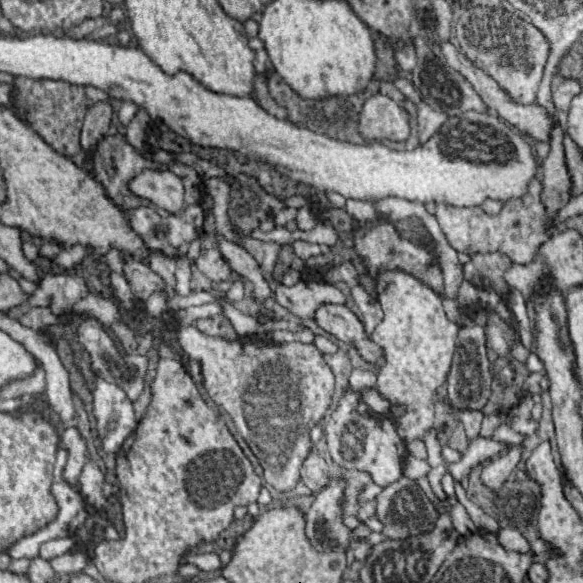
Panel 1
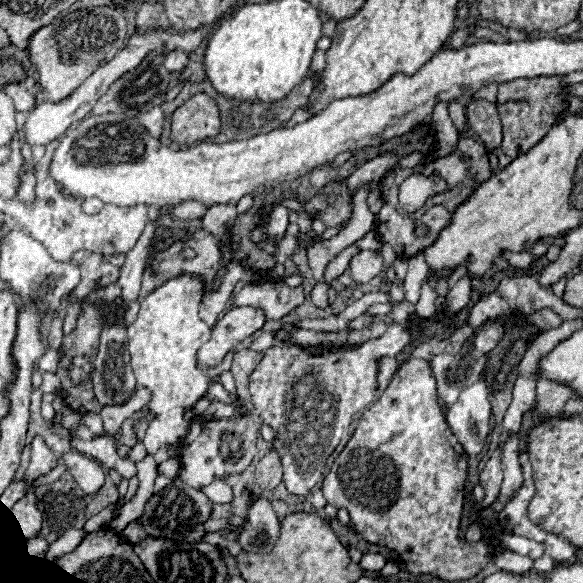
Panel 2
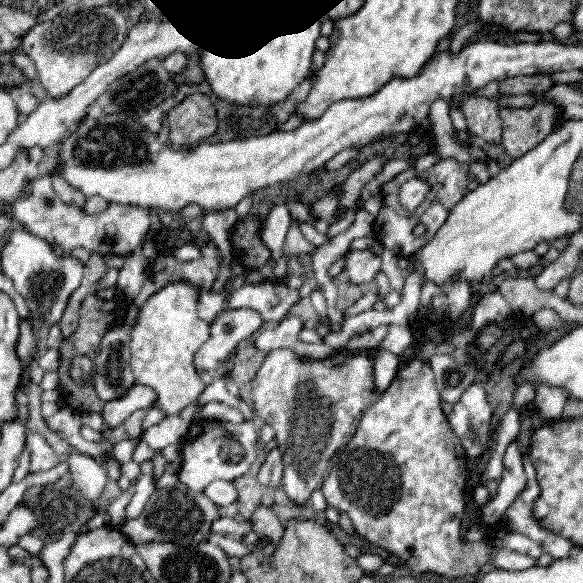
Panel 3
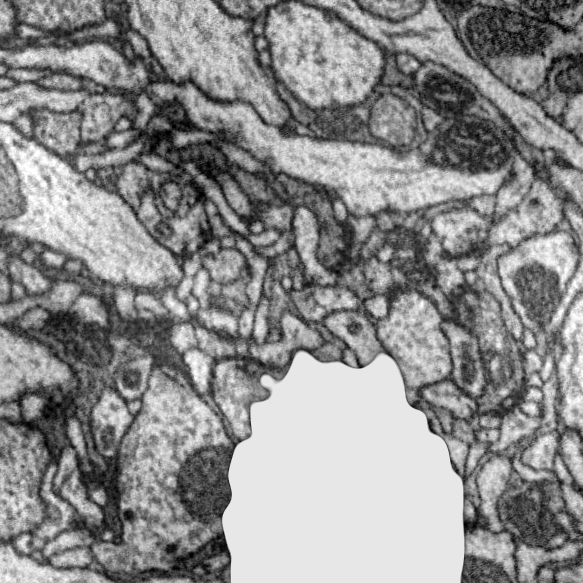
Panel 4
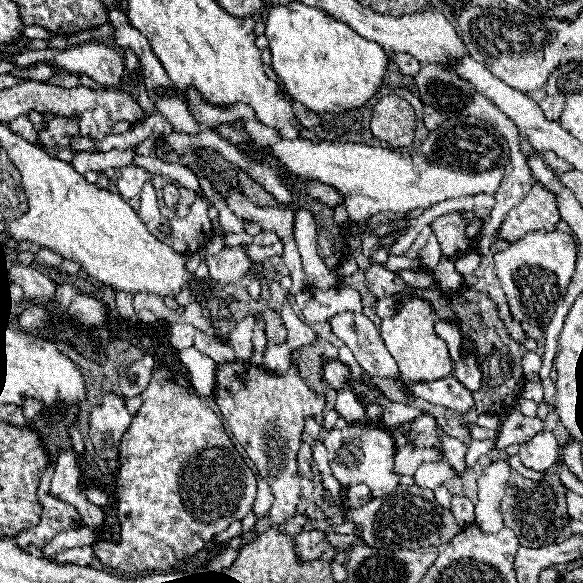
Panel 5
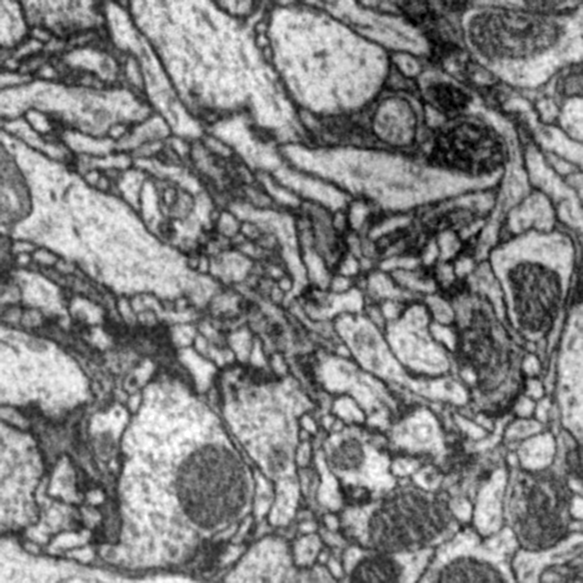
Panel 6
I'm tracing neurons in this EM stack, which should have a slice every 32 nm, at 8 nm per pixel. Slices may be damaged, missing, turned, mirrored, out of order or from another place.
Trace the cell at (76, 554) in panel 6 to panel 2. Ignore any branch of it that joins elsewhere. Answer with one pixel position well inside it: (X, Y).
(506, 560)

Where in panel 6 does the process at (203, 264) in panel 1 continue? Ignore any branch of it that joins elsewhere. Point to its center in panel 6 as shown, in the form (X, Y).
(232, 266)

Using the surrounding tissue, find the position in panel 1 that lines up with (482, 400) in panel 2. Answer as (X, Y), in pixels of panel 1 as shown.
(100, 400)

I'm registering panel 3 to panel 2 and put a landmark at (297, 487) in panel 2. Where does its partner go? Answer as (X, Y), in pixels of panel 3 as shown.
(297, 487)

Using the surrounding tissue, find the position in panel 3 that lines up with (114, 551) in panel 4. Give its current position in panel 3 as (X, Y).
(468, 551)

